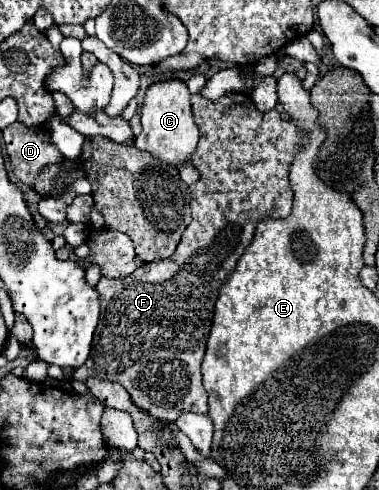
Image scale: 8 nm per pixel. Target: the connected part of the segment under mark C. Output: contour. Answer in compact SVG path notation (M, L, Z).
M162 81L154 83L144 97L142 105L142 133L136 135L136 149L148 151L156 159L178 167L182 163L188 163L196 151L198 145L198 127L194 123L192 107L190 107L190 91L182 81Z

